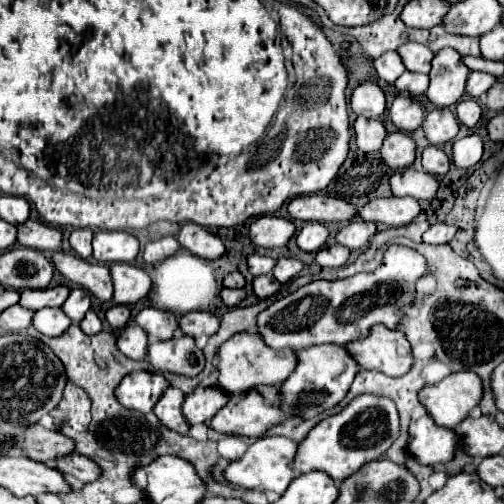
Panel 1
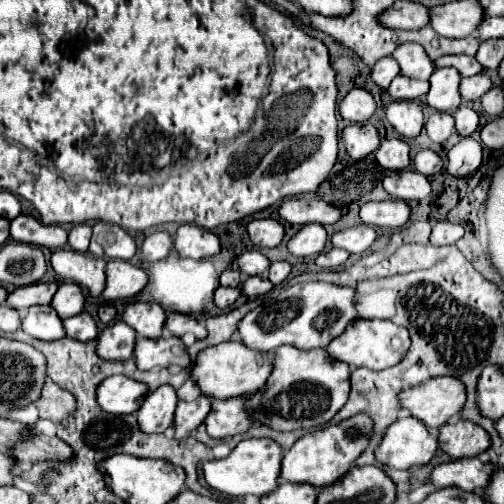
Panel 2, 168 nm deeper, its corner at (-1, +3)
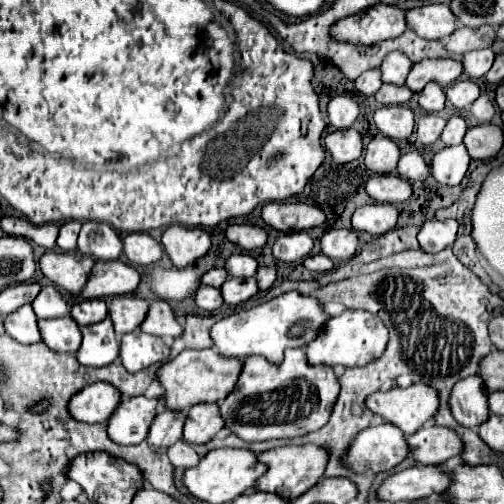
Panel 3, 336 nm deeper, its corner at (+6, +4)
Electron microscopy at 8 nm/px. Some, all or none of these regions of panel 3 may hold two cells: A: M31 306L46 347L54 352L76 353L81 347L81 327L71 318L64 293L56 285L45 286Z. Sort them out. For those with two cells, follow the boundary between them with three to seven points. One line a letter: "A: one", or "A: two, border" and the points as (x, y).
A: two, border (69, 316), (53, 318), (38, 319)

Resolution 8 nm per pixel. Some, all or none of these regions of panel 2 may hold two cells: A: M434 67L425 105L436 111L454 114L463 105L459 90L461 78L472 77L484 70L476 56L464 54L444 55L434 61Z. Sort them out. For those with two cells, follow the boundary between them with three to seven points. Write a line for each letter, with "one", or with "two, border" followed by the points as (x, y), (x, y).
A: two, border (435, 69), (442, 66), (451, 66), (456, 70), (460, 78)

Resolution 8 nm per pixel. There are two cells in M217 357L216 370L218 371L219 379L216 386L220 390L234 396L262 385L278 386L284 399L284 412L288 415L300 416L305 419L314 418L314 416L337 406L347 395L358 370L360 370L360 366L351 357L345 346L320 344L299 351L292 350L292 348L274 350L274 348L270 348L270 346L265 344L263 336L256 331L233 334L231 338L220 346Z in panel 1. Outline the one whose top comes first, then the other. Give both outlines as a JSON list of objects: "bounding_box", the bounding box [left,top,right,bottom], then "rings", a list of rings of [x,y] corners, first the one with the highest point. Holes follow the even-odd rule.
[{"bounding_box":[217,332,298,395],"rings":[[[238,332],[220,346],[218,354],[217,385],[220,390],[229,395],[245,393],[262,385],[280,387],[298,364],[297,351],[292,348],[274,350],[265,344],[259,332]]]},{"bounding_box":[280,344,360,418],"rings":[[[320,344],[297,351],[298,364],[287,380],[280,384],[284,412],[301,418],[314,418],[337,406],[345,398],[360,366],[345,346]]]}]

